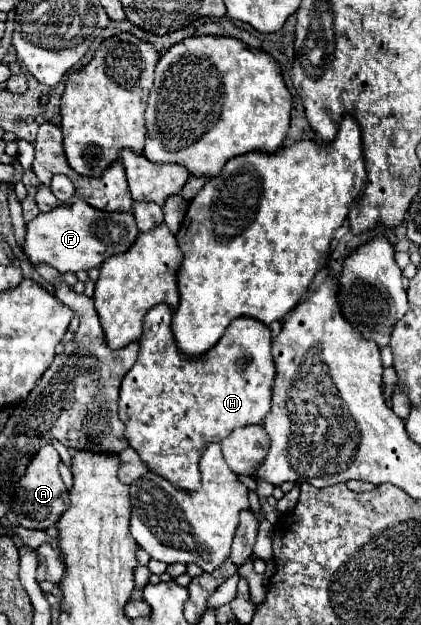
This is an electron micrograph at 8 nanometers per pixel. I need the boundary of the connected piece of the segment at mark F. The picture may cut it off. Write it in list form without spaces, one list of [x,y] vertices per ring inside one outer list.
[[[76,200],[72,206],[60,206],[60,208],[54,208],[52,212],[38,214],[26,226],[24,256],[32,264],[46,262],[62,274],[80,272],[80,270],[98,268],[110,254],[116,256],[130,250],[130,246],[136,242],[138,236],[140,236],[140,230],[136,226],[132,212],[104,214],[94,210],[92,206],[86,206],[86,202]]]

